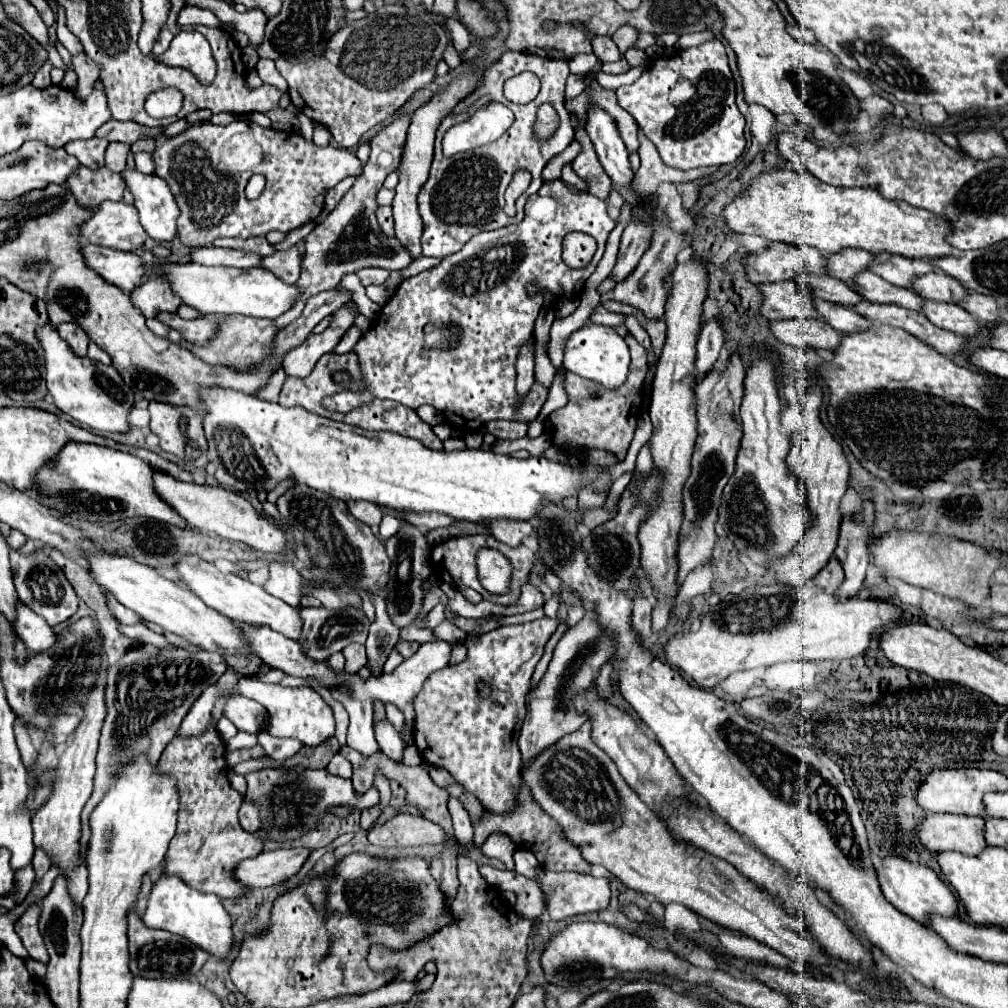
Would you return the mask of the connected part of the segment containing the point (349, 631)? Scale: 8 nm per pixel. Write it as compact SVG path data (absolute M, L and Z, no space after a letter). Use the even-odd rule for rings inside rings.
M304 607L300 611L302 619L302 635L298 645L312 657L312 661L326 661L336 651L342 651L348 643L364 643L368 637L370 621L366 615L358 609L340 609L340 611L328 611L324 607Z

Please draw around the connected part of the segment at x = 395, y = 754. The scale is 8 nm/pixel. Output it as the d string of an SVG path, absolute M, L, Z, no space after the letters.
M382 721L376 725L376 741L378 741L378 747L382 753L386 753L390 759L396 759L396 761L402 761L402 751L404 751L404 743L398 735L398 731L388 723L388 721Z

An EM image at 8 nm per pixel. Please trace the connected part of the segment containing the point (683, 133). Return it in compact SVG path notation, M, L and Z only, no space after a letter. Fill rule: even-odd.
M714 39L700 47L674 51L672 57L650 61L632 85L616 91L618 103L636 119L644 135L656 145L662 161L674 169L704 165L726 165L742 157L746 119L736 107L736 85L722 41ZM680 79L686 79L688 93L678 93ZM678 93L678 95L676 95Z

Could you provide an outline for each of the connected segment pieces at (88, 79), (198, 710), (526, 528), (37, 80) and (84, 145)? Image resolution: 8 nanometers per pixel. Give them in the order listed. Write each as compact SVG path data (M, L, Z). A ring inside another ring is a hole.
M84 53L78 55L78 59L74 57L74 65L78 65L78 77L82 81L82 99L86 99L94 87L94 81L98 79L98 65L92 63Z
M212 683L210 689L206 689L194 701L194 705L188 711L188 715L184 717L176 737L200 737L200 733L206 733L208 725L212 723L212 709L220 697L222 697L222 693L220 693L218 685Z
M496 519L496 521L484 521L490 525L490 533L498 539L504 541L506 545L520 545L524 537L532 535L534 527L528 521L504 521L504 519Z
M46 63L40 71L38 71L38 75L34 77L34 81L32 81L32 85L34 87L48 87L50 85L50 63Z
M92 137L88 141L80 139L80 141L70 141L68 145L64 145L64 149L74 155L82 165L88 165L90 169L96 169L100 165L104 165L104 151L106 151L108 141L106 139L98 139Z

